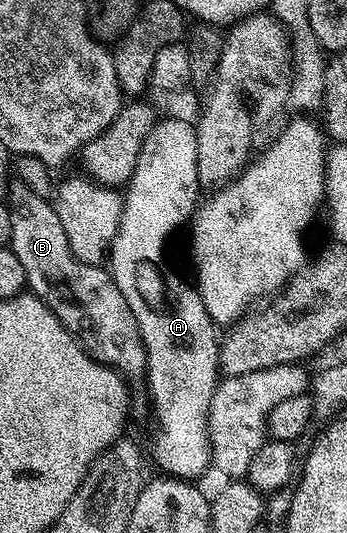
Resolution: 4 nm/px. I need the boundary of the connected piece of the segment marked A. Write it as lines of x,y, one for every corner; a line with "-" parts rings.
171,117
168,121
163,119
156,120
155,126
149,131
149,135
145,139
145,143
141,147
141,155
137,159
137,165
133,171
133,175
127,181
125,192
123,193
123,214
121,215
121,223
117,235
111,244
111,252
109,254
109,272
113,280
117,283
117,291
121,291
121,295
125,295
125,303
129,303
129,311
133,315
133,319
139,328
139,334
143,340
143,346
147,352
147,375
145,385
151,388
151,401
155,404
155,421
159,426
155,429
155,438
151,441
151,457
155,460
155,465
160,469
160,474
166,475
171,479
180,481
194,482
195,477
202,475
206,469
212,468
211,463
211,440
207,437
207,416
209,415
209,403
215,394
215,387
221,380
221,370
219,367
219,341
215,332
217,326
212,321
211,316
205,311
205,303
199,297
198,288
189,286
183,282
183,277
177,270
171,266
171,261
167,258
167,244
171,241
171,236
178,231
179,228
186,226
190,222
196,208
197,202
200,200
201,186
199,176
197,175
197,135
195,134
195,126
189,120
178,121
177,118

